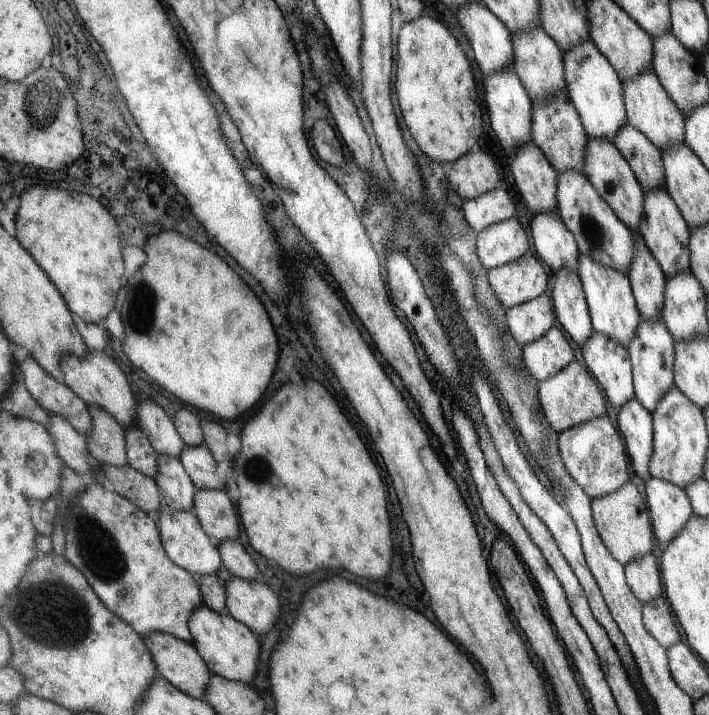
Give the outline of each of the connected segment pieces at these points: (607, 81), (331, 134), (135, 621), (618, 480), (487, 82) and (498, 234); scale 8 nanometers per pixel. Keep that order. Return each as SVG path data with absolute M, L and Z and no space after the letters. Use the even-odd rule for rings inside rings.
M592 40L563 52L567 80L566 93L577 107L589 137L612 141L628 122L623 82L612 63Z
M318 120L312 128L312 138L314 138L314 148L318 150L318 156L332 166L340 166L344 162L345 147L340 144L336 131L330 126L328 121Z
M92 480L83 491L77 492L67 500L63 523L65 531L63 556L85 575L90 586L111 611L129 623L141 636L162 631L176 635L189 643L192 642L189 618L193 610L203 604L202 596L198 584L194 582L194 575L179 567L166 554L164 543L161 541L160 527L154 516L143 511L130 499L116 491L108 491Z
M606 415L563 430L557 445L566 470L591 499L613 493L629 480L624 442Z
M514 66L502 69L498 73L484 75L483 83L486 94L486 106L493 128L500 144L507 154L512 157L519 147L533 142L533 103L525 89L524 83L518 78Z
M516 217L488 225L476 237L477 255L487 269L516 261L530 248L528 236Z

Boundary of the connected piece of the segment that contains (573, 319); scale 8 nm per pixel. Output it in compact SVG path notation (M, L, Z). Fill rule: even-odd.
M556 271L553 293L559 324L581 347L593 334L593 321L581 278L576 273Z

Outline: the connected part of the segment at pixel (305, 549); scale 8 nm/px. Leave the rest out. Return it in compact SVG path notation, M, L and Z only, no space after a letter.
M306 380L304 384L292 384L286 382L284 386L278 388L278 392L260 408L260 412L256 416L252 416L252 420L248 420L242 428L242 434L239 434L242 440L240 452L233 457L233 478L237 484L238 500L235 503L240 520L244 525L249 543L252 548L266 556L268 560L274 560L276 564L280 564L284 570L288 570L290 574L308 574L316 568L334 568L334 570L348 570L356 576L364 576L364 578L384 578L384 574L390 570L390 558L392 558L392 538L390 538L390 516L388 516L388 500L386 500L386 490L384 490L384 482L382 476L376 468L376 464L372 462L364 442L360 440L360 436L356 434L356 430L350 426L348 418L342 414L338 402L328 394L328 390L314 380Z

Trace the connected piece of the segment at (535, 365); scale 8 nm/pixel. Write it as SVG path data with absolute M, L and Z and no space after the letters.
M558 326L550 329L544 337L523 345L521 349L524 351L524 366L538 382L552 377L576 360L574 350L564 340L564 334Z

